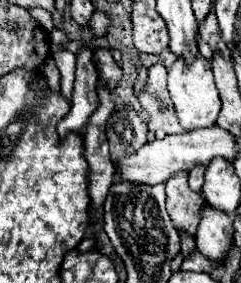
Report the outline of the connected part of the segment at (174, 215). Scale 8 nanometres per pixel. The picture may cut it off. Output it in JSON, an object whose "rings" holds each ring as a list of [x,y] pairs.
{"rings":[[[173,176],[173,180],[167,180],[167,214],[171,216],[175,228],[179,232],[187,232],[195,236],[201,210],[207,206],[203,196],[199,192],[193,192],[187,186],[187,176]]]}

